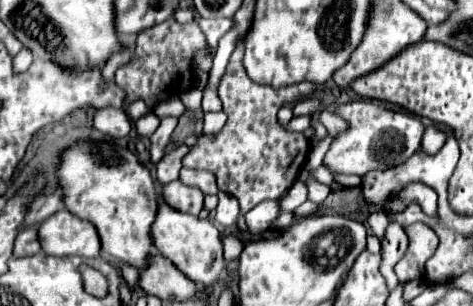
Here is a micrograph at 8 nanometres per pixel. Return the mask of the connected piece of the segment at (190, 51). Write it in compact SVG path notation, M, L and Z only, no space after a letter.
M167 19L155 27L141 31L131 61L119 67L115 73L115 85L123 89L127 103L135 99L143 99L151 107L163 99L181 95L193 87L193 55L197 49L199 51L207 49L205 35L197 27L197 23L193 21L181 25L175 19Z

